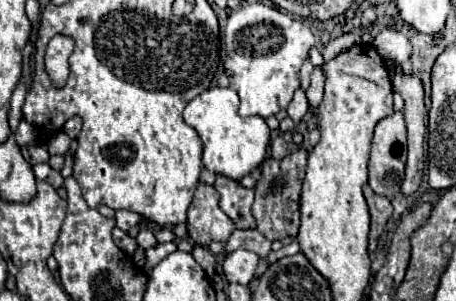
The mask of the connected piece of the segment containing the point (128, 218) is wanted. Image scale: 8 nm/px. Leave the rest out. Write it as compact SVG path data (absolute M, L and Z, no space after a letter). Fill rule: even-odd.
M117 210L115 212L115 220L116 226L126 233L132 227L138 226L138 222L146 222L147 225L151 223L151 221L145 219L143 216L127 210Z

